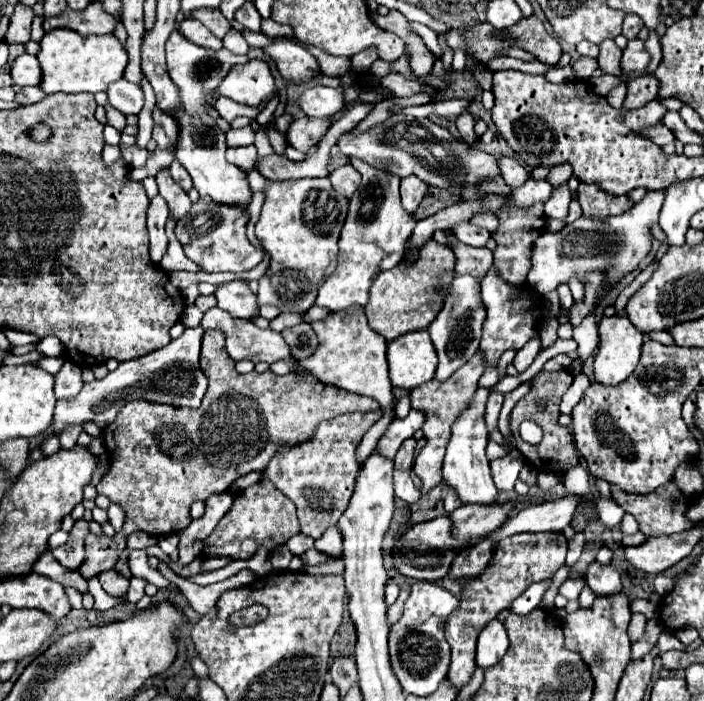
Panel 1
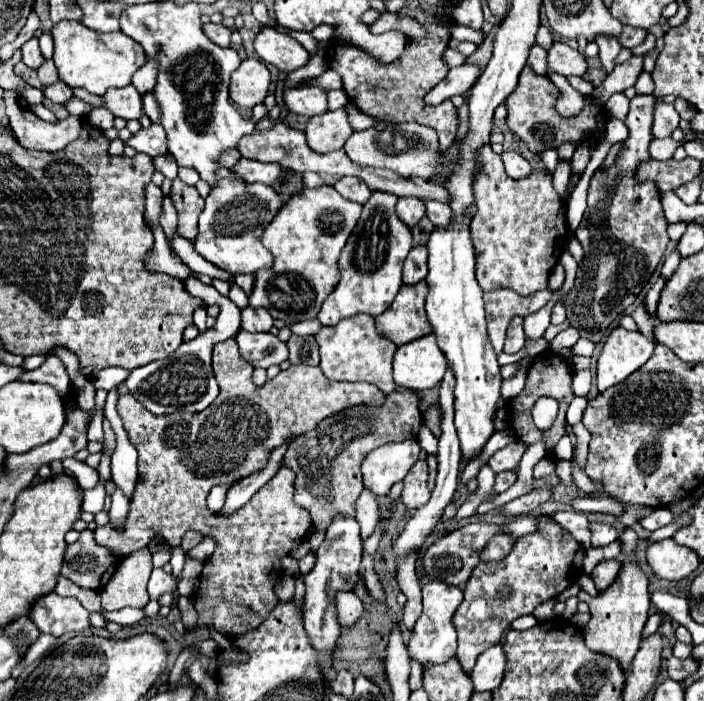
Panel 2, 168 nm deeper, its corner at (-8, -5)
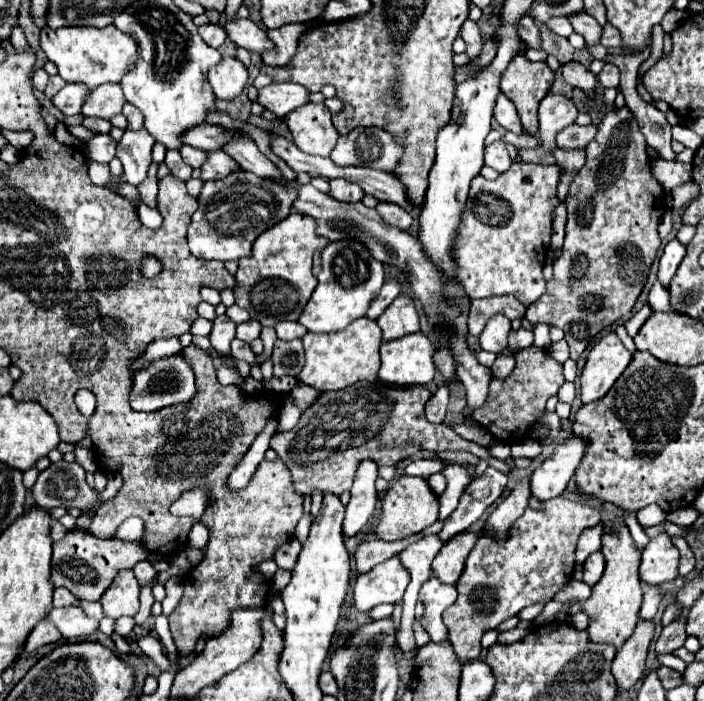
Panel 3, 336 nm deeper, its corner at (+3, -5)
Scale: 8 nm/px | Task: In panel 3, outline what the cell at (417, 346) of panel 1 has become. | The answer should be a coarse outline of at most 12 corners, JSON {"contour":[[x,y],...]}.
{"contour":[[422,332],[384,342],[378,378],[414,386],[434,378]]}

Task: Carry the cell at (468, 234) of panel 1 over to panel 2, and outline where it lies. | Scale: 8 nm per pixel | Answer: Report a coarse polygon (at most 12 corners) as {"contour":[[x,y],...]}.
{"contour":[[423,200],[425,214],[435,226],[451,222],[445,202]]}

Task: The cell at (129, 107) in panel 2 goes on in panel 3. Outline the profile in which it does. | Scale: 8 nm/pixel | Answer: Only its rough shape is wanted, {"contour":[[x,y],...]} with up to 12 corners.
{"contour":[[120,84],[90,90],[82,116],[112,118],[122,112]]}

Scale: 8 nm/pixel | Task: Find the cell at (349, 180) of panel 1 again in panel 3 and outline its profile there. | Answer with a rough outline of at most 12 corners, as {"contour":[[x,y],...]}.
{"contour":[[344,178],[330,180],[330,194],[340,202],[364,196],[360,186]]}

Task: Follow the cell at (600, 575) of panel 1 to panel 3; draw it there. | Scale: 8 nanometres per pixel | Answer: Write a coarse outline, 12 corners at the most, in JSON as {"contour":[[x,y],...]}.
{"contour":[[594,552],[584,562],[584,582],[594,586],[604,572],[604,556]]}

